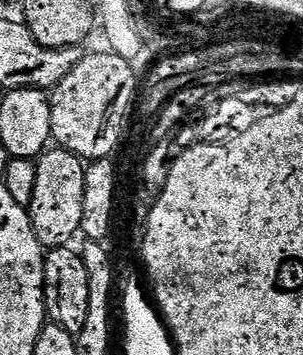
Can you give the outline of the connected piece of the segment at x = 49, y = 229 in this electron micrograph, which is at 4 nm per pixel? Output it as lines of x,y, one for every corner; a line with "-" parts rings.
60,148
46,149
36,163
35,196
31,196
31,204
27,207
35,236
42,247
68,247
72,238
78,237
83,220
86,163
71,151

